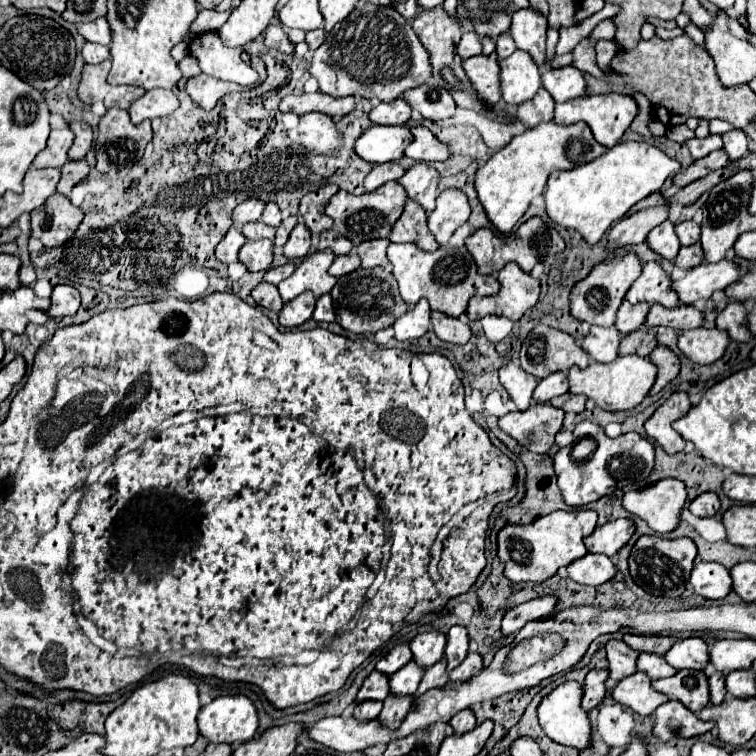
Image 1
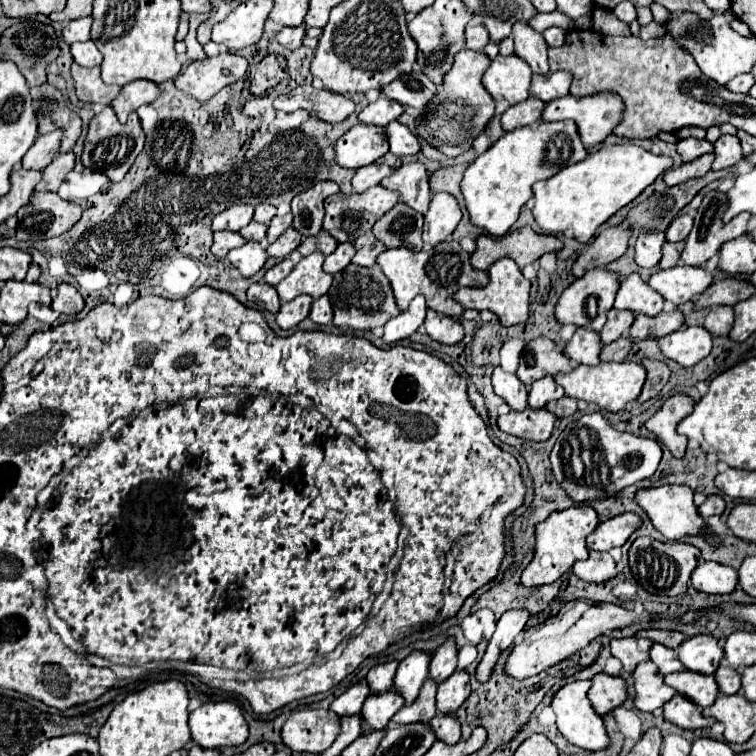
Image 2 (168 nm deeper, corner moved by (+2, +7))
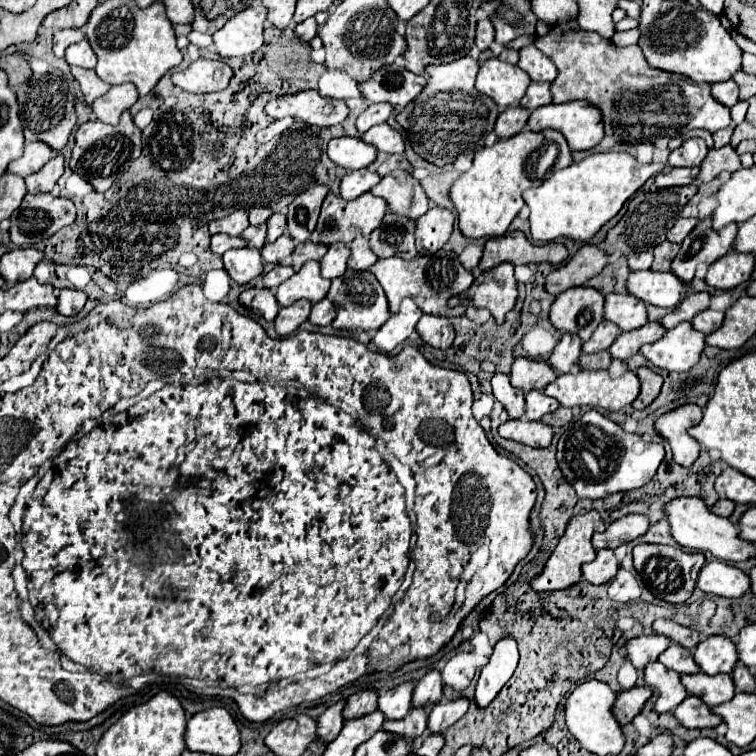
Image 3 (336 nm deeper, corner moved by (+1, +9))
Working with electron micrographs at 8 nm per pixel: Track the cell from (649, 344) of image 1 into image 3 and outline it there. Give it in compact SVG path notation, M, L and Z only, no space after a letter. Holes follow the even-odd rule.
M603 351L603 353L597 353L597 355L581 355L579 359L579 369L607 369L611 363L609 359L609 353Z

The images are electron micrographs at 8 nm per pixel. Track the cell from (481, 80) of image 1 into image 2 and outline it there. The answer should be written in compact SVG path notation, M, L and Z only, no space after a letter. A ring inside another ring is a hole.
M462 49L460 53L456 53L454 67L444 77L444 83L440 85L436 97L428 103L424 117L418 119L418 135L438 147L446 157L458 157L460 153L468 151L478 133L494 117L494 99L482 85L482 77L488 65L490 57L482 51Z

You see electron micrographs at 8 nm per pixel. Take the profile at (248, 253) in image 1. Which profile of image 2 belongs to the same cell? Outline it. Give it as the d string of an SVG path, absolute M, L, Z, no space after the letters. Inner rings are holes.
M248 241L244 247L236 247L228 253L228 261L242 273L242 277L252 277L264 263L268 255L262 243Z

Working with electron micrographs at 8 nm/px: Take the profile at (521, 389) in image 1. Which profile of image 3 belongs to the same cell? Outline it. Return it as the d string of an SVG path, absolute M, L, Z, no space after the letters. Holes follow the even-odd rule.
M495 373L495 377L491 379L491 385L493 385L495 399L505 407L505 411L509 413L509 419L521 419L523 417L523 411L525 411L523 393L517 391L509 383L509 375Z

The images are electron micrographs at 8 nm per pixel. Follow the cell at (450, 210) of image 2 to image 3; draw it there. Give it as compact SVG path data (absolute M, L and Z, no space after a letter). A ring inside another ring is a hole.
M431 207L425 215L417 219L415 225L415 243L417 251L423 255L437 253L451 237L455 217L451 211L441 207Z

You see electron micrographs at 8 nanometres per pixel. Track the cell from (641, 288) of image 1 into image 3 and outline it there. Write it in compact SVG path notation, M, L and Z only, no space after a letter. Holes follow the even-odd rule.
M609 293L605 297L603 319L615 323L621 331L637 329L647 323L645 303L639 303L639 299L633 299L633 295L629 293Z

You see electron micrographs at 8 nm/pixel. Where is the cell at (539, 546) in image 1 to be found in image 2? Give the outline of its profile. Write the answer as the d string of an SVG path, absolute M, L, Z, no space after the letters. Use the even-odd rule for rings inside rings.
M576 505L564 511L554 511L550 513L548 519L540 521L536 525L536 549L534 557L528 563L528 567L522 571L522 585L526 587L538 587L556 581L562 573L566 573L574 561L588 557L586 549L586 537L596 529L598 525L598 515L590 505Z

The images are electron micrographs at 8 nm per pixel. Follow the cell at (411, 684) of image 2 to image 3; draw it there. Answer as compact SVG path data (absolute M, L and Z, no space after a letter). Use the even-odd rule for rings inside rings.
M401 683L399 687L381 693L377 699L377 711L381 711L385 719L403 719L411 709L411 693L413 683Z

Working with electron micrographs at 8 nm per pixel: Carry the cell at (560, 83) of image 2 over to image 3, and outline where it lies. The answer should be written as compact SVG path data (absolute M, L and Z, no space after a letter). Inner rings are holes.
M531 83L527 93L523 95L523 99L519 101L519 105L529 109L529 111L533 111L537 107L543 107L543 105L549 105L551 103L549 87L551 87L551 83Z

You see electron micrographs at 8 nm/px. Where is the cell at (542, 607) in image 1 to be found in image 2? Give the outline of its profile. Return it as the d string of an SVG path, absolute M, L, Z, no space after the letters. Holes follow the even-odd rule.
M510 609L500 617L500 621L496 625L496 631L494 631L490 643L488 643L486 655L484 655L482 663L478 665L478 671L476 671L478 681L484 683L490 677L490 671L492 671L500 651L504 651L504 649L508 649L512 645L514 637L524 631L528 619L530 619L530 615L528 615L526 609Z

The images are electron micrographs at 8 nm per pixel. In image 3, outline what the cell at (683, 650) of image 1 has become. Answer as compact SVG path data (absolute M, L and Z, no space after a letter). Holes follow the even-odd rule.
M713 635L705 641L701 641L693 649L693 655L695 655L701 671L707 675L731 673L739 659L735 643L723 635Z

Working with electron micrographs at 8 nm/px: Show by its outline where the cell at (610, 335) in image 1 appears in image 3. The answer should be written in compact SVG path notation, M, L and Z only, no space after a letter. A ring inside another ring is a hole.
M563 335L555 345L547 363L557 373L569 373L577 365L579 355L581 355L581 339L577 339L577 335Z

